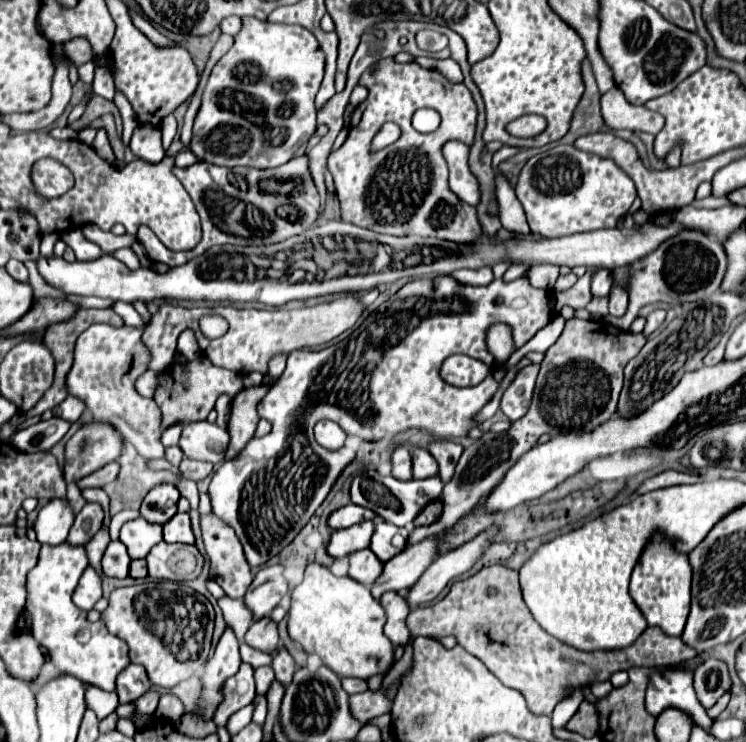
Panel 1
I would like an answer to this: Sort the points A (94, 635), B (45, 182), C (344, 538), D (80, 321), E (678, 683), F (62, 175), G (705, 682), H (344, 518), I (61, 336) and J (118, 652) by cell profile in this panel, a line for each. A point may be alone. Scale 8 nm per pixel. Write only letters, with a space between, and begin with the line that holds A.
A J
B F
C
D I
E
G
H

